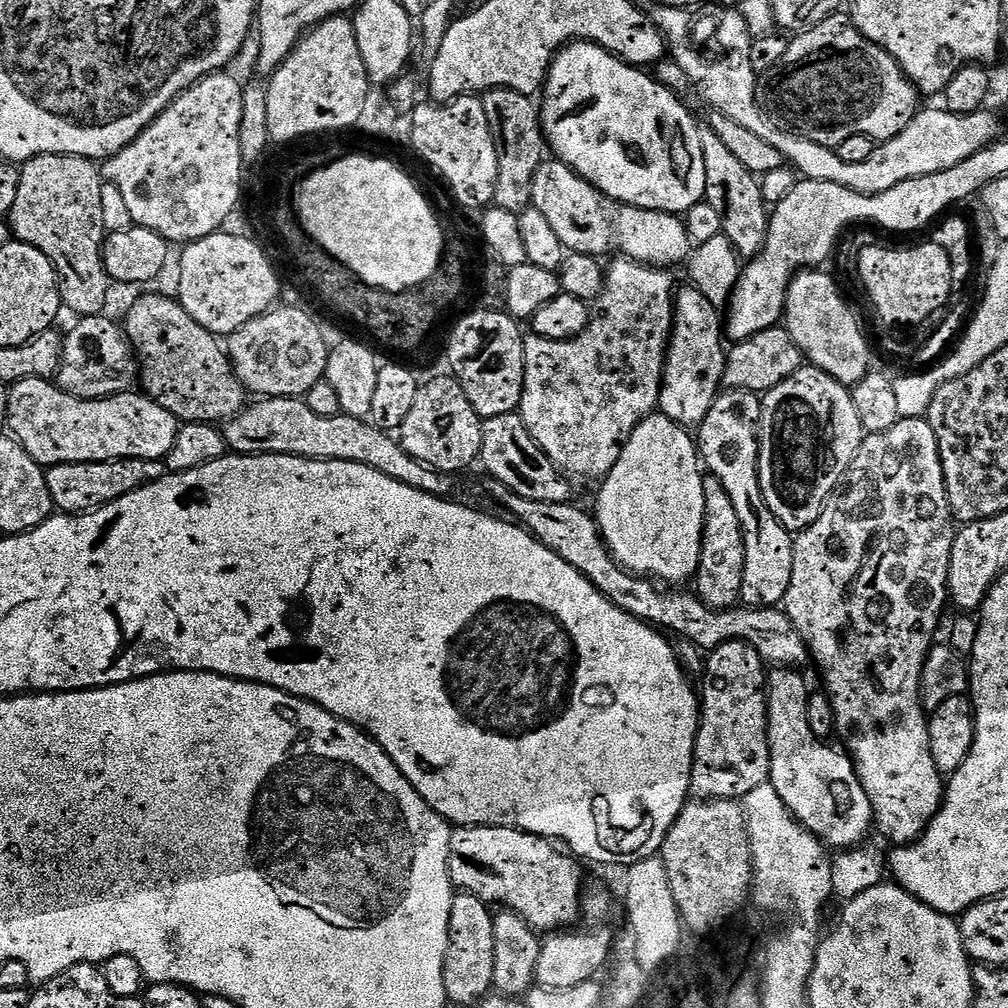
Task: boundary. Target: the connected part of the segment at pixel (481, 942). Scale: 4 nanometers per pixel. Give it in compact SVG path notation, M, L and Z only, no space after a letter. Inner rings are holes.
M456 894L448 927L448 949L444 959L444 985L449 1001L476 1006L494 988L494 922L489 905L476 896Z

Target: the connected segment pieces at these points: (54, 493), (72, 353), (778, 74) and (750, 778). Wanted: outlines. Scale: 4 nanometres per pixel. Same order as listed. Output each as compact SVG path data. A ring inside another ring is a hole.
M103 460L81 464L53 464L45 471L46 486L53 505L64 514L83 514L114 502L147 484L153 484L166 474L164 460Z
M108 314L85 316L75 322L76 328L64 336L62 362L54 377L56 387L79 400L105 400L107 396L133 391L138 380L138 357L123 327ZM99 344L100 360L92 353Z
M851 15L827 16L818 26L793 35L788 42L786 58L775 72L767 77L768 85L762 88L762 107L773 120L797 136L810 138L827 148L837 148L846 138L854 134L868 136L871 140L883 142L902 134L916 113L921 111L921 93L917 92L908 75L881 44L870 42L856 28Z
M731 640L706 660L708 681L702 688L700 729L692 755L691 795L700 802L739 801L770 780L768 745L768 672L760 652L743 640Z

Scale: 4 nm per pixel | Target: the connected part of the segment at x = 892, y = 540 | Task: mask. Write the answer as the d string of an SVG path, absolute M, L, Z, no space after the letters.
M901 418L890 430L885 432L867 433L854 458L851 468L840 481L840 487L833 492L824 505L822 514L809 528L804 529L795 537L792 549L794 550L794 570L790 578L790 590L786 594L782 608L788 613L790 622L804 639L811 659L816 660L820 667L820 676L832 695L832 712L836 715L836 728L844 739L843 747L856 766L856 773L866 790L872 803L872 815L875 827L891 843L896 846L915 844L928 829L928 824L936 816L944 798L946 780L934 764L934 754L930 750L930 734L928 733L929 717L926 715L924 701L920 694L920 683L924 677L924 663L928 661L928 653L934 647L937 639L936 631L940 628L940 615L944 612L944 603L949 603L948 571L952 547L956 541L958 528L954 523L952 508L948 505L948 491L944 481L944 471L938 450L938 438L929 426L927 419L908 420Z

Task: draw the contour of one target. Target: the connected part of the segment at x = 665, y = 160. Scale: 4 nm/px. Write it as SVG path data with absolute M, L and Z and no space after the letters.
M578 40L564 45L556 53L556 58L552 61L552 69L549 70L548 78L544 81L542 89L544 104L542 100L539 109L540 124L544 127L544 139L547 147L551 151L552 148L556 151L553 153L562 163L568 164L579 176L584 177L599 192L603 192L604 195L615 200L616 203L632 204L635 208L645 208L646 210L662 210L663 212L685 214L684 212L690 211L696 203L701 203L704 200L704 191L706 190L706 162L702 162L701 125L696 124L695 118L688 113L687 106L680 101L683 99L673 89L660 84L649 73L647 76L644 72L647 71L628 64L624 60L619 60L618 57L610 55L604 48L599 48L596 44L589 44L586 40Z

